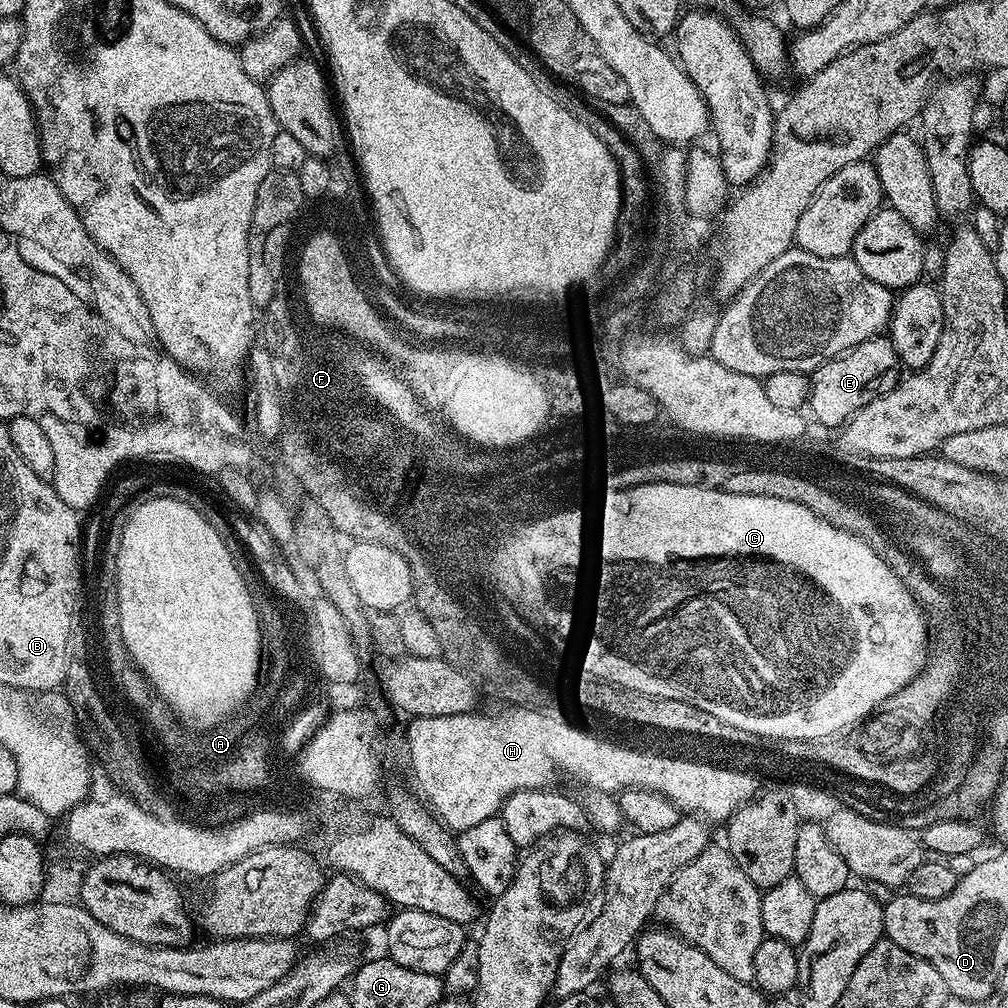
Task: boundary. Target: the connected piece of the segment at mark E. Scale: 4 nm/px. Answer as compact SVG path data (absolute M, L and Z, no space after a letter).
M881 334L854 346L842 356L826 361L821 368L811 373L810 377L811 415L815 417L816 423L825 429L839 429L848 423L854 413L862 410L862 406L894 390L894 386L902 379L902 363L889 337Z

